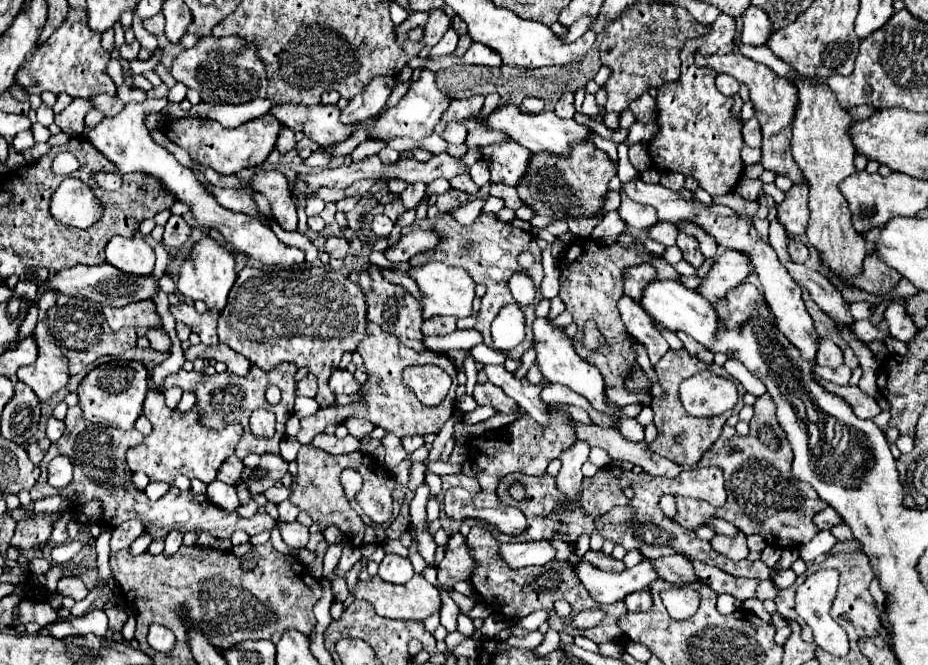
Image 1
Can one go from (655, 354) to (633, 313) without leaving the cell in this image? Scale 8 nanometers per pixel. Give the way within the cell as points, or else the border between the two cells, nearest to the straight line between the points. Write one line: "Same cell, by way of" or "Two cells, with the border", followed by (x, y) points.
Same cell, by way of (647, 340)

